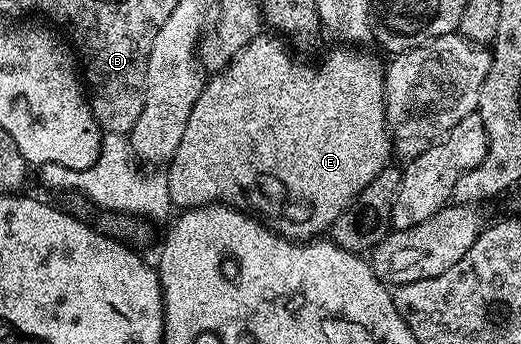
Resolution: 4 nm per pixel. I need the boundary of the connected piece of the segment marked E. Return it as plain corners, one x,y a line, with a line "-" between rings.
259,35
256,39
252,39
252,43
248,43
248,47
244,47
244,51
240,51
237,57
226,66
225,69
217,72
214,77
205,82
202,86
202,94
200,99
196,99
196,107
192,107
192,115
188,117
188,128
184,130
184,139
180,143
180,147
176,147
176,155
168,163
168,168
165,170
166,178
168,179
168,191
170,192
171,206
177,207
179,210
198,209
201,205
232,205
235,207
245,206
245,201
266,201
266,217
264,216
264,224
274,233
279,233
282,237
286,237
289,241
297,241
299,243
309,243
315,239
321,238
323,235
329,234
333,230
336,219
340,219
340,215
345,209
349,209
353,205
355,199
364,191
364,187
368,187
368,183
372,183
372,179
376,179
376,175
380,175
382,169
387,168
391,164
392,158
392,138
390,136
390,127
386,123
386,75
384,72
383,62
378,62
376,58
366,51
359,51
354,47
338,47
342,49
334,49
319,65
305,65
302,61
297,61
288,48
287,42
278,35

